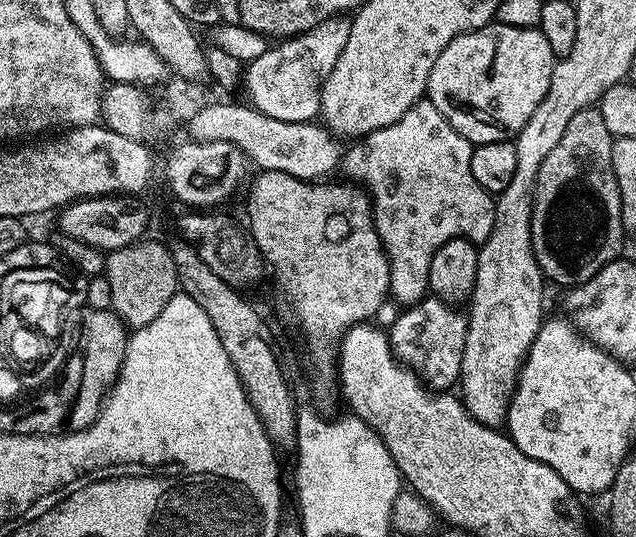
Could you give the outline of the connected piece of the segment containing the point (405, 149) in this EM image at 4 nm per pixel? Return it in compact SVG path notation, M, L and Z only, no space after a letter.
M423 98L415 106L411 106L411 110L407 110L407 114L403 114L403 118L399 118L399 122L395 122L391 126L383 126L374 132L368 132L367 135L360 137L354 144L357 145L350 152L348 149L344 153L343 172L345 168L346 174L349 175L346 177L350 181L364 186L373 201L373 221L377 227L381 244L385 247L385 253L389 255L389 290L392 299L394 301L397 299L401 306L416 304L418 300L426 295L429 286L431 258L435 258L435 250L439 250L439 246L443 246L443 242L454 240L457 236L461 236L465 240L473 241L478 246L485 243L495 223L494 193L485 191L483 186L479 186L479 182L475 182L475 174L471 174L471 154L473 153L474 145L470 144L467 138L463 138L463 134L459 134L459 130L455 130L451 126L451 122L447 118L443 118L443 114L439 114L437 107L427 98Z

